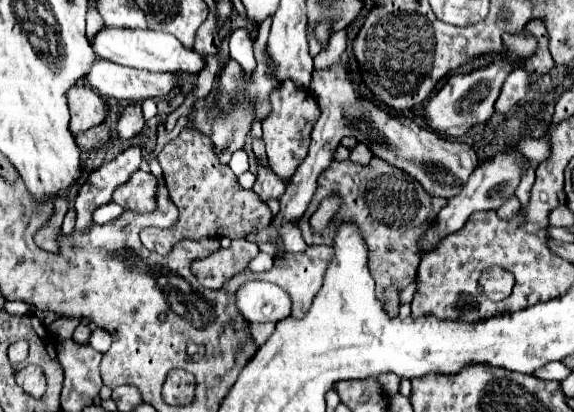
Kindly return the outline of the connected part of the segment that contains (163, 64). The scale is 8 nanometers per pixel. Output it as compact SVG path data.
M104 27L92 41L92 49L102 59L108 59L118 65L128 65L134 69L146 69L156 73L200 73L206 67L206 57L186 49L168 33L160 31L138 31L138 29L108 29Z

